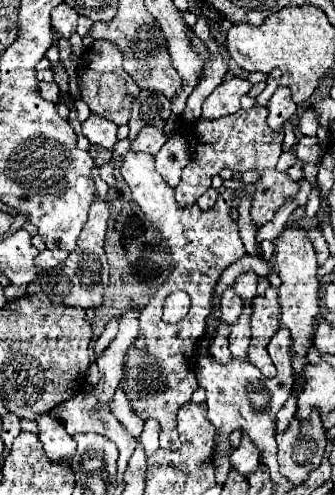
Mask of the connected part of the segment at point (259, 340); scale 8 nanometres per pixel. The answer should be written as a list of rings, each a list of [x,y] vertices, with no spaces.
[[[274,287],[266,289],[264,295],[252,299],[252,339],[248,347],[248,361],[262,371],[264,377],[276,377],[276,367],[268,355],[268,341],[280,327],[280,305],[278,291]]]

